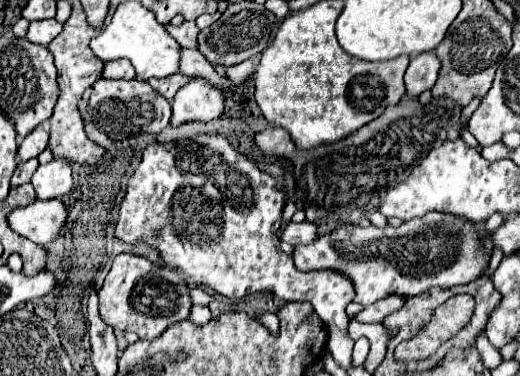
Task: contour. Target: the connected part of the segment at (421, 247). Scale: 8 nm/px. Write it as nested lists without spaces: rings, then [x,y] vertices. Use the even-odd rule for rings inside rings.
[[[429,212],[423,218],[413,218],[409,222],[403,222],[399,228],[385,226],[385,228],[361,228],[361,226],[341,226],[333,230],[331,234],[323,234],[317,242],[307,246],[295,246],[293,260],[297,270],[323,270],[333,268],[347,274],[355,286],[355,302],[361,302],[363,306],[369,306],[389,294],[403,294],[407,298],[417,296],[433,286],[449,288],[457,284],[471,282],[485,274],[487,262],[491,256],[491,242],[489,234],[479,234],[473,230],[473,226],[457,216],[441,214],[441,212]]]

